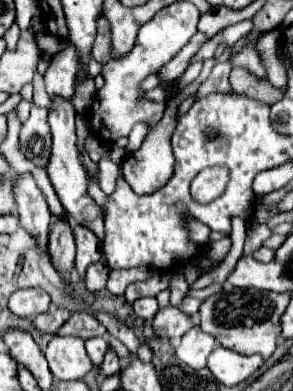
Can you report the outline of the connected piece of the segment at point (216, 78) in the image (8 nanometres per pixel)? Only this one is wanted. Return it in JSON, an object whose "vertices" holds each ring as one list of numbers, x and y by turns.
{"vertices":[[230,59,224,61,224,63,216,61,210,77,196,91,196,101,206,97,206,95,212,95,212,93,228,93,228,91,232,91,228,77,230,77]]}

